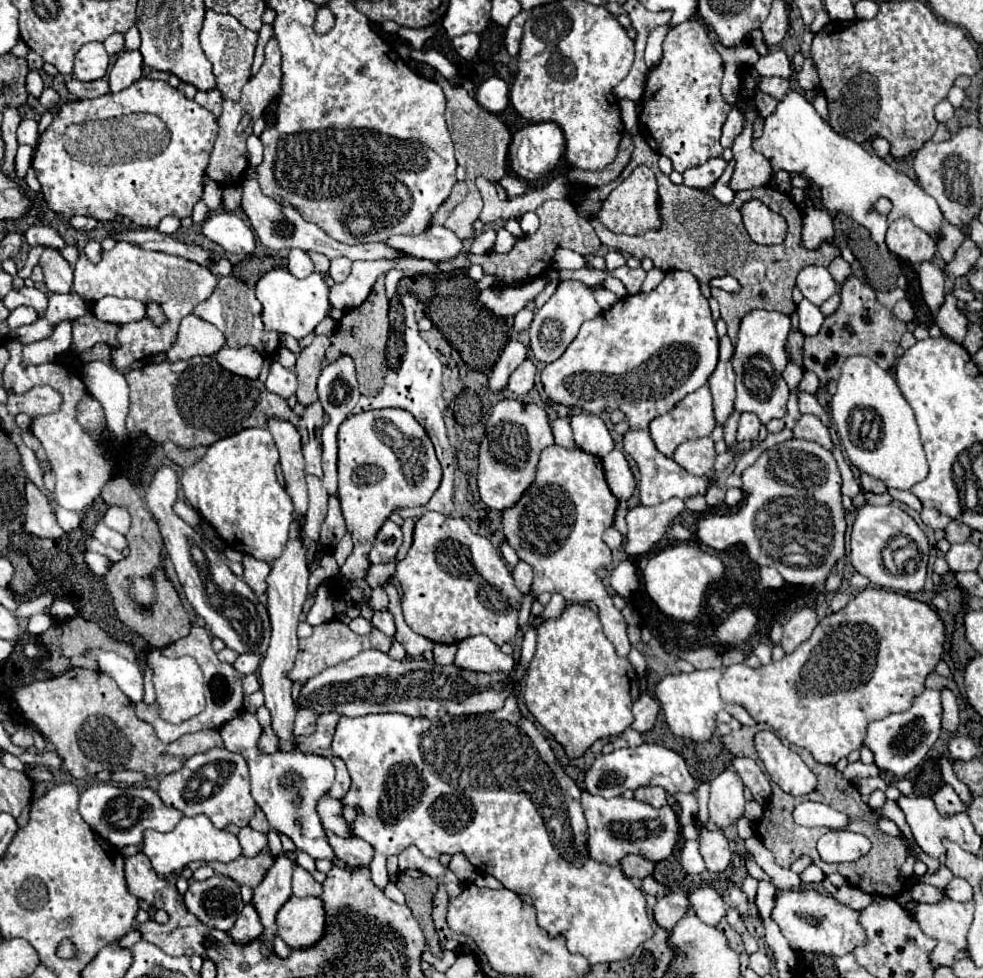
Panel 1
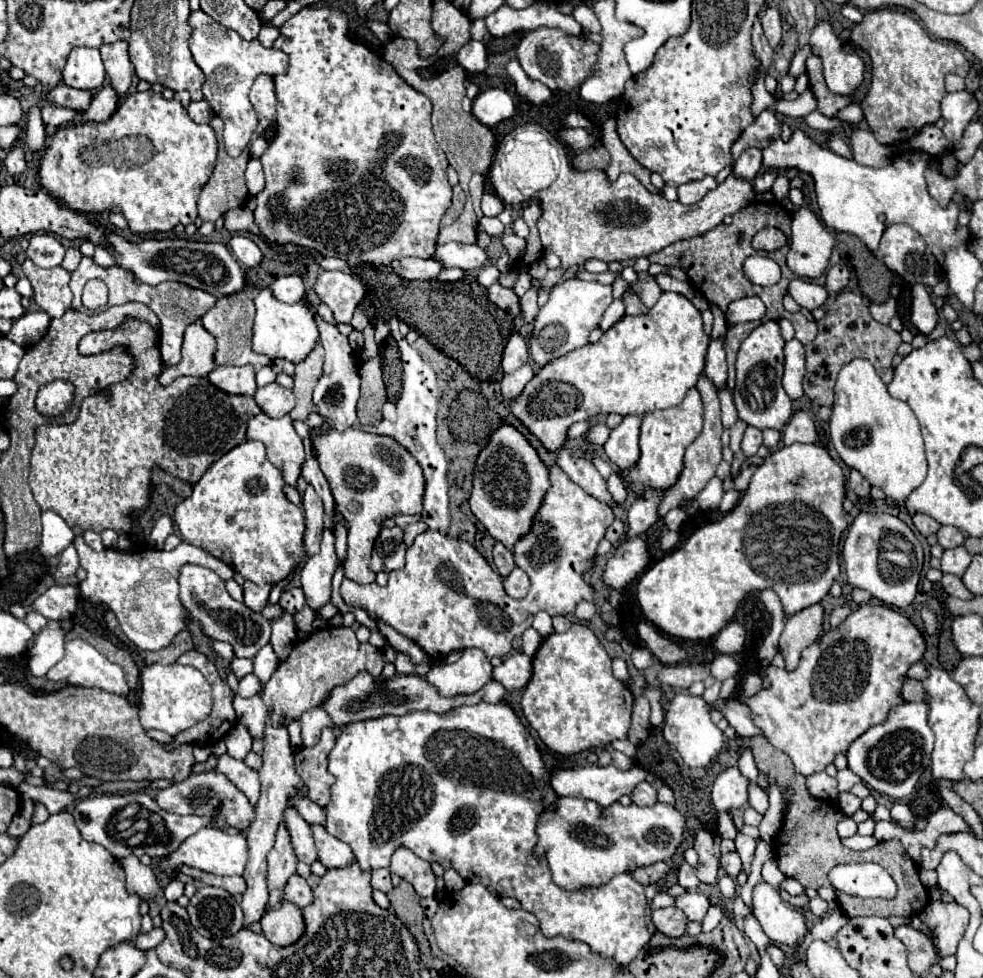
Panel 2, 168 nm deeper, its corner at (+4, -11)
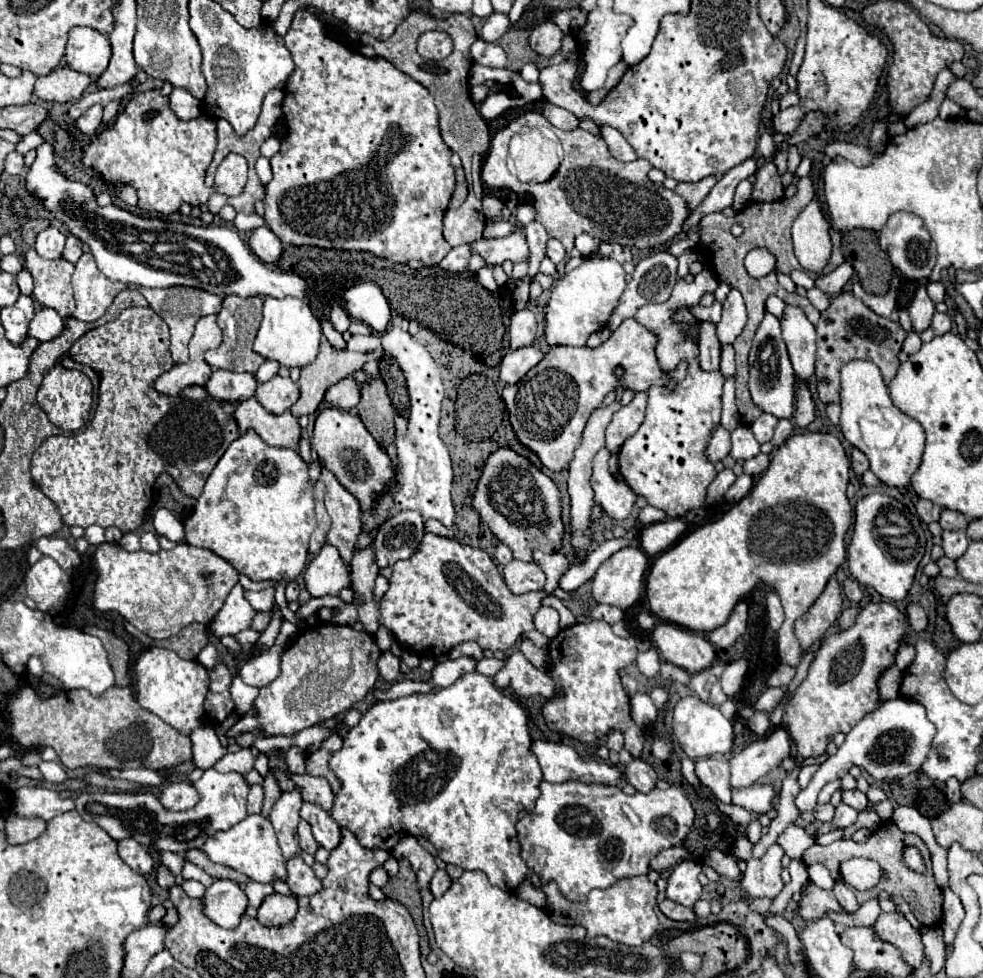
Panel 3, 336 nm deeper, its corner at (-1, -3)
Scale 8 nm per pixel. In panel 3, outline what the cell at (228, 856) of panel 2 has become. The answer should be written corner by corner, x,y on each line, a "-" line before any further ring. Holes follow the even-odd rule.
248,816
230,830
216,832
214,836
208,836
208,840
202,846
202,852
216,864
230,866
242,874
246,874
250,880
256,882
272,882
272,878
286,880
286,866
282,860
282,852
278,848
274,828
270,828
270,822
264,816

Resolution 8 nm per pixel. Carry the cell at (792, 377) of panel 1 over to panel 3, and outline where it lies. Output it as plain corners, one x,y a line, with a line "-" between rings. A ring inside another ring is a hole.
786,306
782,322
782,338
788,346
788,354
796,376
802,382
810,382
814,376
816,360
816,334
804,312
794,306

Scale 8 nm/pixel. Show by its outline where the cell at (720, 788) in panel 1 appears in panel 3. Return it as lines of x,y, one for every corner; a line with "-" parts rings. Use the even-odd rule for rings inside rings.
776,728
766,738
748,744
730,756
730,786
748,788
790,756
792,742
784,728

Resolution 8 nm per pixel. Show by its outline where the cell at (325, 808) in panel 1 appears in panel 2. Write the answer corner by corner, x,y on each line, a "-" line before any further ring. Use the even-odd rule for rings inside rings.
291,796
287,800
287,806
295,808
301,818
309,824
325,824
325,810
321,806
317,806
315,802
311,802
309,798
297,798
297,796

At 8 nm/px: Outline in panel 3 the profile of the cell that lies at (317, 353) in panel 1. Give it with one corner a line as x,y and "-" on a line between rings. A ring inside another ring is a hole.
322,338
316,360
302,366
302,374
298,380
300,398
290,408
292,414
294,416
304,416
304,414
312,416
316,412
316,408
320,406
326,390
332,384
340,382
342,378
352,376
352,372
362,368
364,362
370,358
380,358
380,352
372,352
370,356
360,354
360,352
350,352
350,350
334,352
334,348
330,348
328,340

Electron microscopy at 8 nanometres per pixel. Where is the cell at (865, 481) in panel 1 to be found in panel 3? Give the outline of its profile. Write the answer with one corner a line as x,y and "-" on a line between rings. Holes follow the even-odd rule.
856,448
852,450
852,470
856,472
856,476
862,476
868,470
868,458

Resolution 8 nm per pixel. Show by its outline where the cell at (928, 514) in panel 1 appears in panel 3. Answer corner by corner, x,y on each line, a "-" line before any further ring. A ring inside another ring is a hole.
920,500
918,504
916,504
916,512
918,512
918,516
926,522
926,524
930,524
930,522
938,522
940,520
940,506
936,506
934,502
930,502
930,500

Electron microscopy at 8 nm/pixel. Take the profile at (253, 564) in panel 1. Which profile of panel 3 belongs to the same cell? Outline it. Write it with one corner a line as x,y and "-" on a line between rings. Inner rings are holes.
266,588
260,592
244,592
244,596
258,612
270,612
274,608
274,588

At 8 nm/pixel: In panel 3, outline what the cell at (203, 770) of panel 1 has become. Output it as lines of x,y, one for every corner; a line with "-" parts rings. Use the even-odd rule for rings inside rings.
176,782
176,784
168,784
162,794
160,794
160,802
170,808
170,810
188,810
192,808
196,802
200,800
200,794
196,792
196,788
188,782

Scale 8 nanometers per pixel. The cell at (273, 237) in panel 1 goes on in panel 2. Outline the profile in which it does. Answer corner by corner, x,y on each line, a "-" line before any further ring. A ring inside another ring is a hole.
403,258
391,264
391,270
407,280
433,280
445,266
437,260
421,260
421,258

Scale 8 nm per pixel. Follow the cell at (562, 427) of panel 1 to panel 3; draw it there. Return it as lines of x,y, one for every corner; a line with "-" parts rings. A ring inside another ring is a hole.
602,448
592,460
592,490
596,502
602,506
606,514
614,520
626,518
636,502
636,494
626,482
616,480
608,470
610,452

